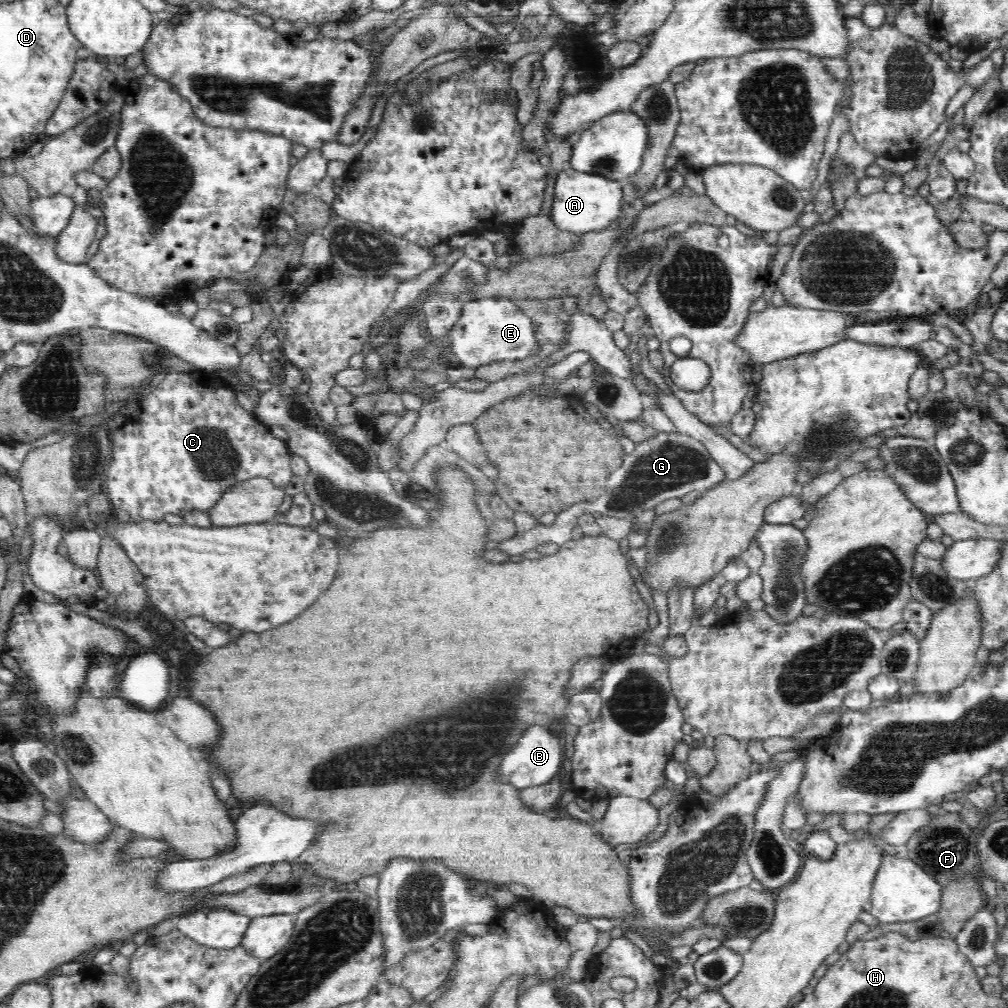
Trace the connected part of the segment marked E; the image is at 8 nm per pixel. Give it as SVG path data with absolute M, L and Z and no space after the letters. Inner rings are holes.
M504 297L473 299L463 304L462 314L447 334L447 344L458 365L478 368L492 362L520 362L541 352L541 339L534 332L534 324L513 301Z

